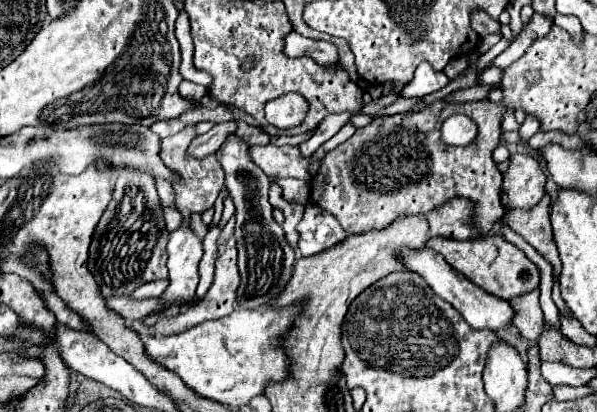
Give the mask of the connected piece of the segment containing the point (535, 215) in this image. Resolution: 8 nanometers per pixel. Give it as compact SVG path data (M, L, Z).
M546 193L541 202L529 210L509 210L509 216L505 220L517 234L521 234L533 248L537 248L553 264L555 276L559 276L561 260L551 236L550 206L551 196Z

